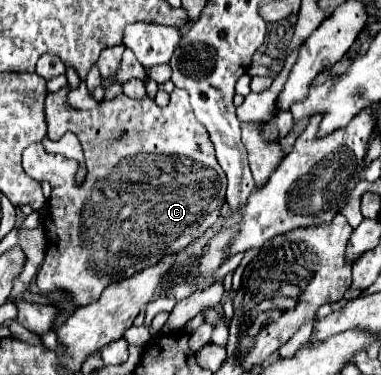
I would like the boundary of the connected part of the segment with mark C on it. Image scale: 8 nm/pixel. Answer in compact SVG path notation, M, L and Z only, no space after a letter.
M64 86L62 90L58 92L48 92L46 96L46 102L44 102L44 114L46 114L46 124L48 124L48 138L50 140L60 140L66 132L74 132L82 144L82 150L84 150L84 160L86 160L86 168L88 168L88 176L84 180L82 186L76 186L74 184L74 174L78 170L78 162L76 160L70 160L62 154L48 154L42 144L30 144L28 150L24 150L22 154L22 166L24 166L24 172L28 172L28 176L32 176L34 180L48 180L50 186L52 186L52 194L48 198L48 210L50 210L50 226L52 226L52 232L50 232L50 244L46 248L46 258L44 262L40 264L38 268L38 274L36 274L36 284L40 288L40 292L44 294L50 294L50 292L64 292L70 296L70 302L80 308L80 306L86 306L90 302L96 302L98 296L102 294L102 290L106 286L110 286L110 282L118 282L122 278L128 278L132 276L134 272L138 270L144 270L146 266L152 266L152 264L158 264L166 254L174 254L178 252L180 248L186 248L190 242L194 242L196 238L200 238L206 230L210 230L216 222L218 222L218 216L220 216L220 208L222 204L226 202L226 176L222 174L222 168L218 166L216 162L216 156L214 156L214 146L206 134L206 128L194 118L194 112L192 112L192 106L188 102L188 94L186 90L178 90L174 88L172 96L170 96L170 102L168 106L160 108L156 106L156 102L152 102L152 98L142 98L142 100L134 100L134 98L128 98L124 94L118 94L116 98L112 100L102 100L98 104L98 108L92 108L92 110L78 110L74 106L68 104L68 92L70 92L70 86Z

